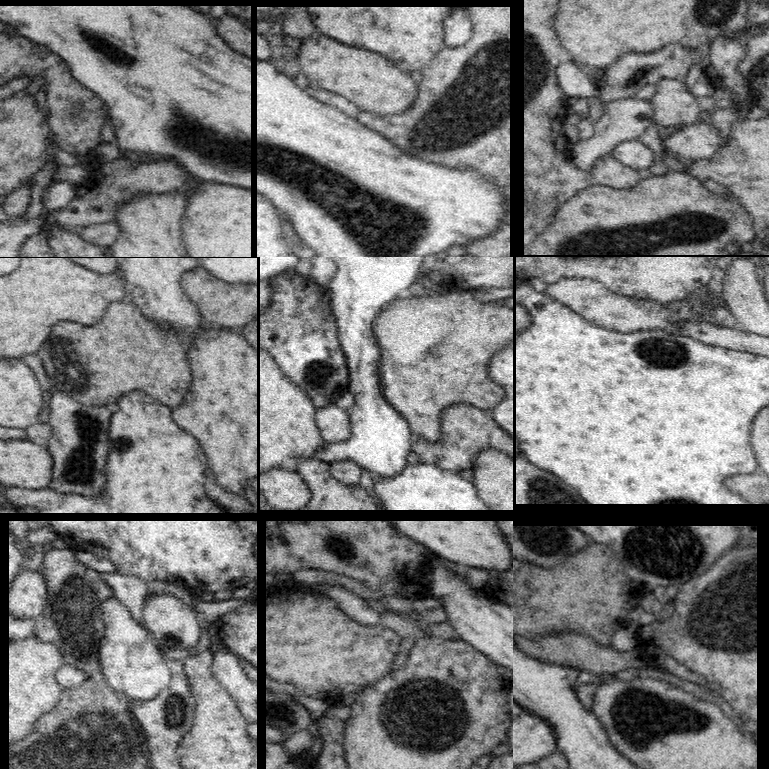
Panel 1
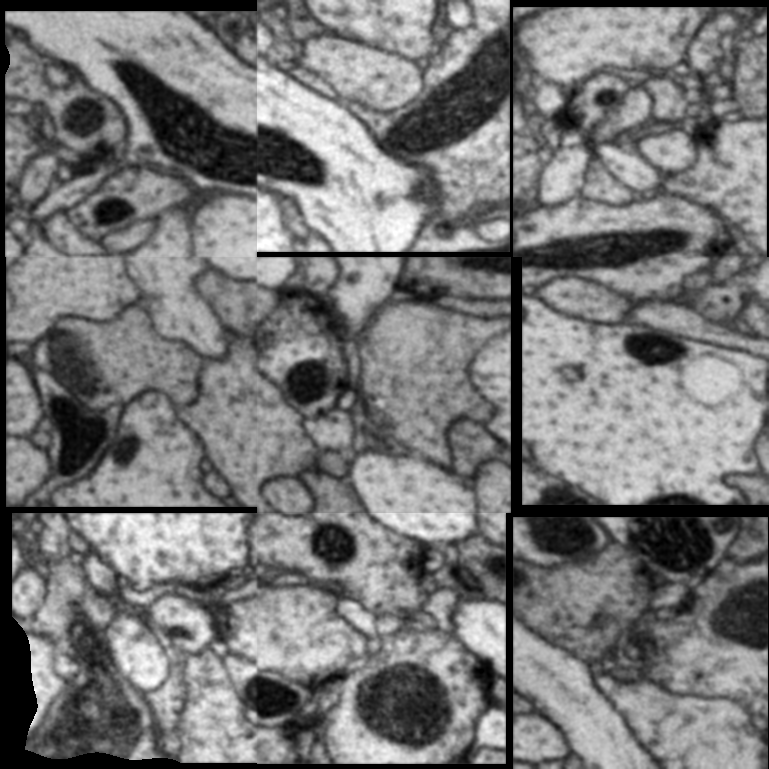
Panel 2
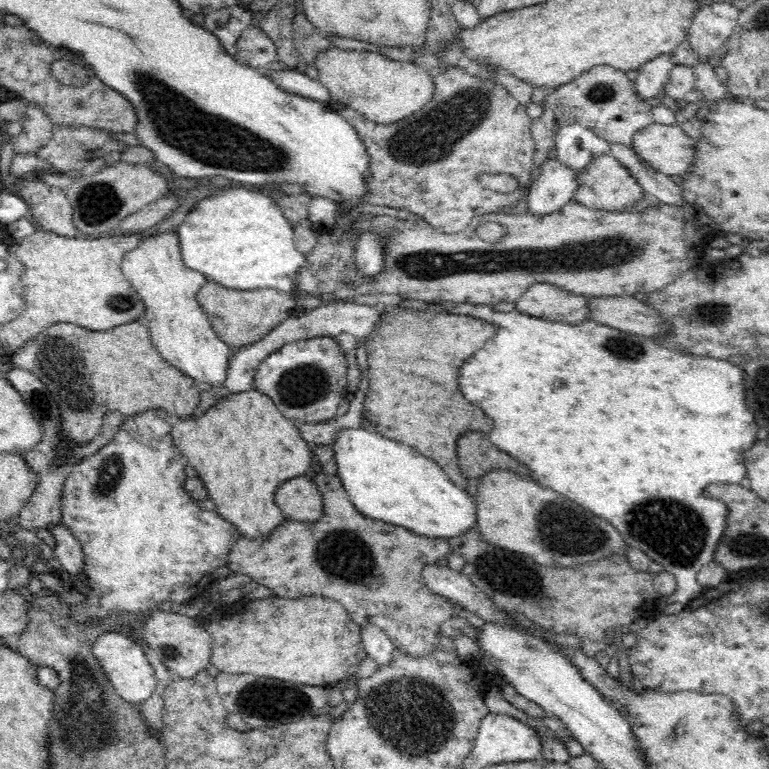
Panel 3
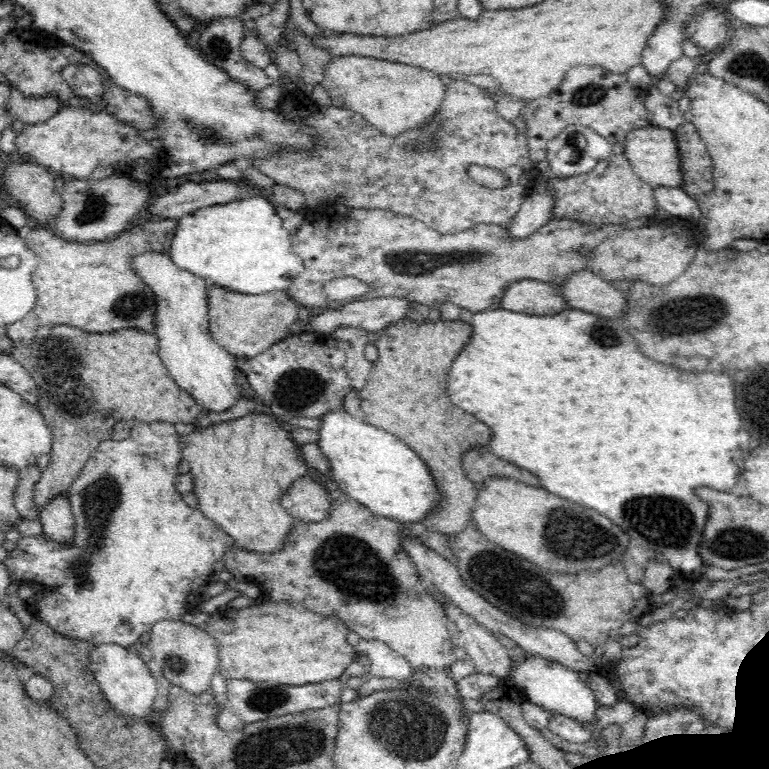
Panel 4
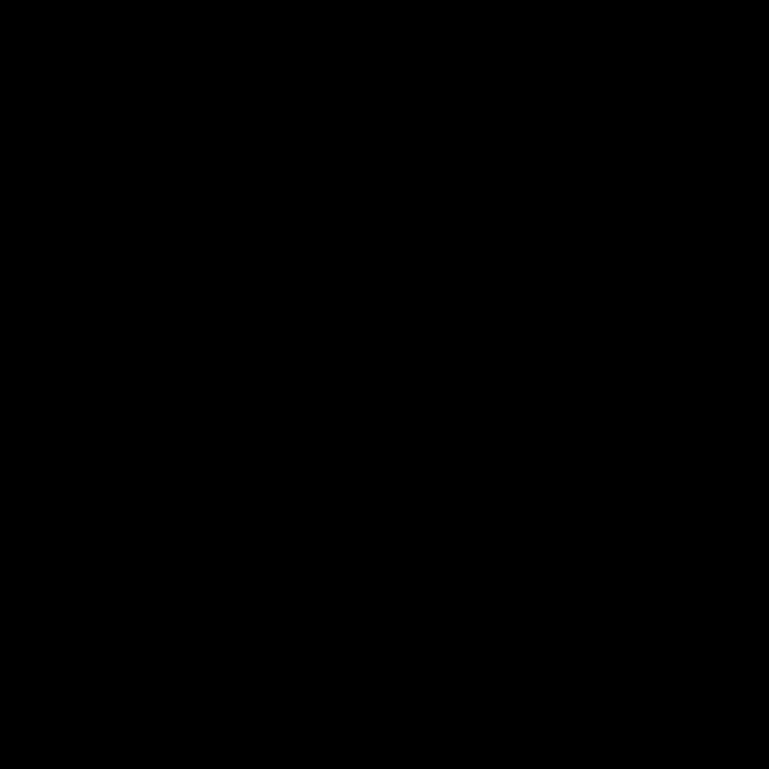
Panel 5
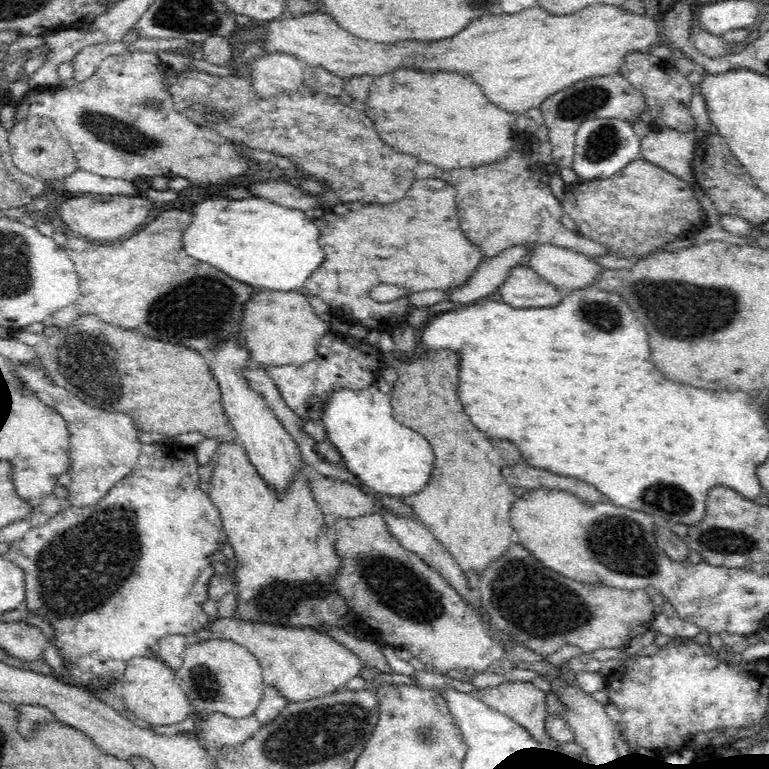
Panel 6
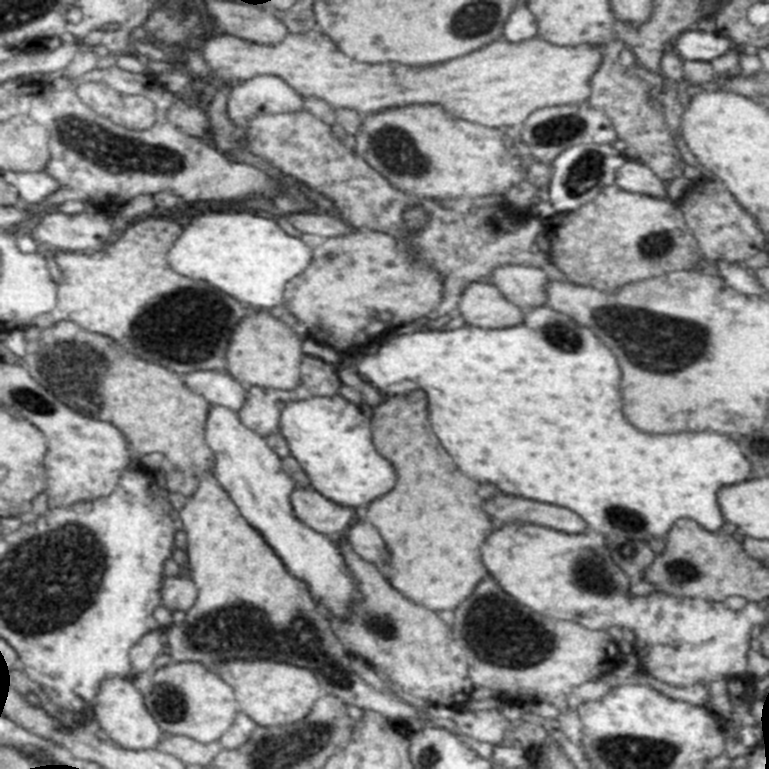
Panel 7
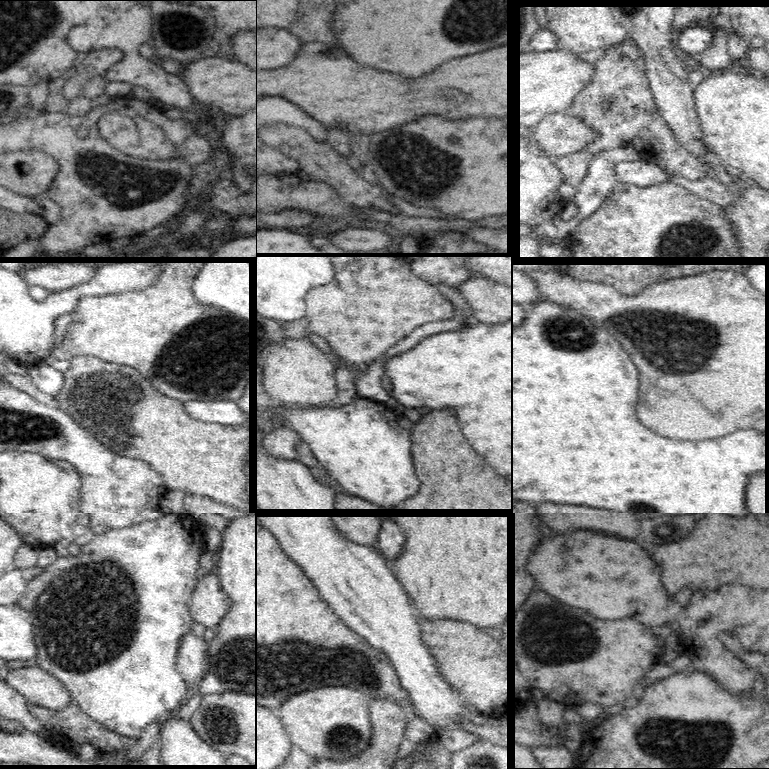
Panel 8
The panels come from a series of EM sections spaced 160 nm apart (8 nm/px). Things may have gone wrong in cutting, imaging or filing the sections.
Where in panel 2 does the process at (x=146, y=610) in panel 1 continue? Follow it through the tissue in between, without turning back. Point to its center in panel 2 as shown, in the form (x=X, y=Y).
(x=192, y=627)

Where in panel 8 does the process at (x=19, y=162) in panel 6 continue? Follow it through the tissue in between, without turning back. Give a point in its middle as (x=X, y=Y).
(x=32, y=173)

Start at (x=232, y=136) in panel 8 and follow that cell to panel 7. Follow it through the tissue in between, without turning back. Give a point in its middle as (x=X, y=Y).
(x=265, y=94)

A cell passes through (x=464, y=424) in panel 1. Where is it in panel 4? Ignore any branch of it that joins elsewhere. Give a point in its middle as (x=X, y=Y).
(x=479, y=465)

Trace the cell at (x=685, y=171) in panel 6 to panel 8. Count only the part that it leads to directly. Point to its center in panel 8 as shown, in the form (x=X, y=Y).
(x=640, y=173)

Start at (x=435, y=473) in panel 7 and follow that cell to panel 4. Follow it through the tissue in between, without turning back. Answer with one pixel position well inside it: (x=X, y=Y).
(x=399, y=397)

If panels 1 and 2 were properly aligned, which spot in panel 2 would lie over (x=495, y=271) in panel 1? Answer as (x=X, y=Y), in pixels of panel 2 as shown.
(x=490, y=273)

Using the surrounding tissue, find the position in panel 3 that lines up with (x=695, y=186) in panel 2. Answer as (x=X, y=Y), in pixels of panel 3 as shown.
(x=698, y=180)

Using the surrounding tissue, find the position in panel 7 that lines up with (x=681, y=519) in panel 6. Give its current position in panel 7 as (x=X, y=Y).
(x=654, y=550)

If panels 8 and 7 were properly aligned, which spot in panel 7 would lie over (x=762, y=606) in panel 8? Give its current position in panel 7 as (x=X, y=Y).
(x=713, y=622)

